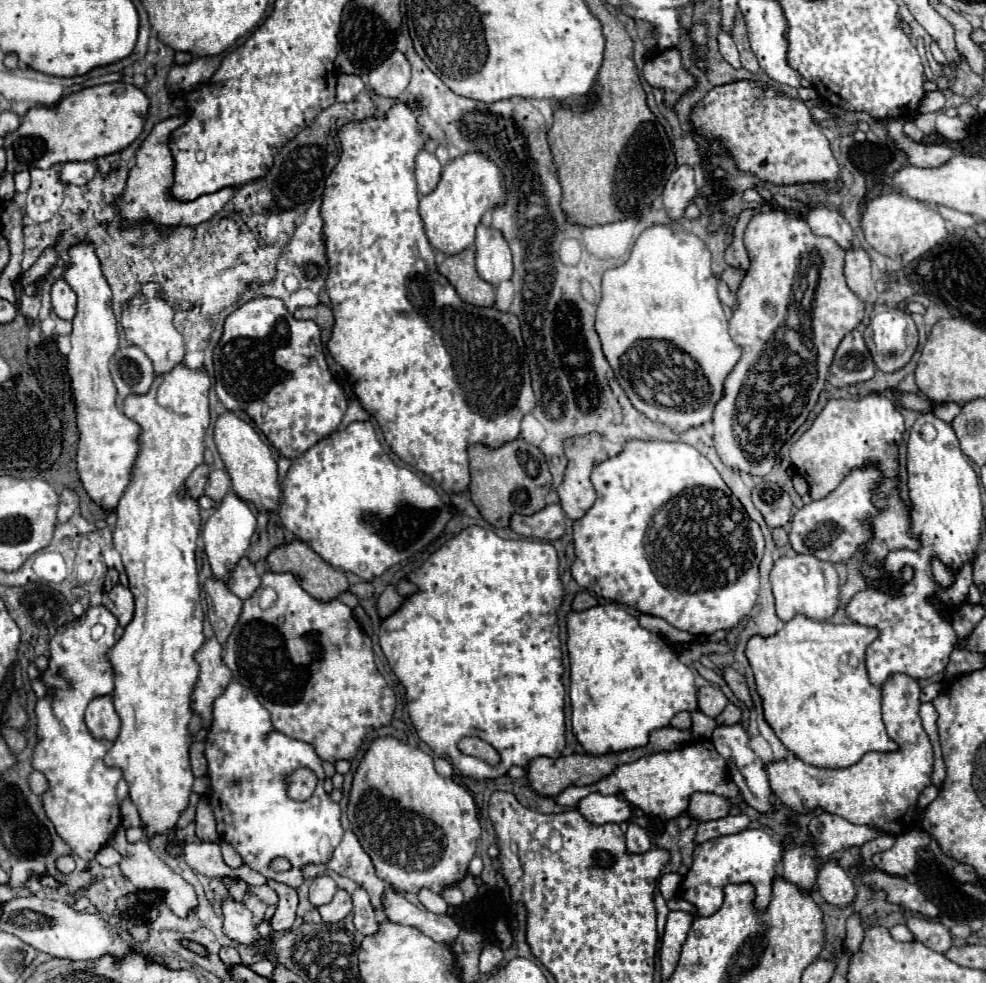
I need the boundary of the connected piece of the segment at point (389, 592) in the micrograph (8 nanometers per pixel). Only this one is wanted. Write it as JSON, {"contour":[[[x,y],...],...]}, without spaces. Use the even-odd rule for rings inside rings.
{"contour":[[[389,584],[379,598],[379,616],[381,618],[391,616],[391,612],[395,612],[395,608],[399,608],[399,604],[403,604],[403,596],[399,596],[395,584]]]}

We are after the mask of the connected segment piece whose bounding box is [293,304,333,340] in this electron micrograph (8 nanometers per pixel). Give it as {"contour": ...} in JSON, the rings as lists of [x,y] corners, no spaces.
{"contour":[[[317,304],[313,308],[297,308],[293,312],[293,316],[297,320],[315,320],[315,324],[319,324],[319,328],[323,330],[323,340],[329,340],[331,326],[333,326],[333,314],[331,314],[329,306]]]}

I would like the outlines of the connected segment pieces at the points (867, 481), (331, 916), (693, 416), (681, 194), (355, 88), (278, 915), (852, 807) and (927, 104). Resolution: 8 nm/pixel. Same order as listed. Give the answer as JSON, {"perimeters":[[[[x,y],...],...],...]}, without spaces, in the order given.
{"perimeters":[[[[875,466],[855,468],[843,480],[843,484],[829,496],[803,506],[791,520],[789,532],[791,548],[797,554],[813,554],[819,560],[827,560],[833,564],[847,562],[857,552],[857,548],[871,536],[869,526],[863,524],[861,520],[877,514],[877,508],[871,504],[871,490],[877,488],[879,480],[881,472]]],[[[337,890],[335,898],[333,898],[329,904],[321,906],[319,912],[321,912],[323,922],[337,924],[339,920],[343,920],[343,918],[351,912],[351,908],[353,908],[353,906],[351,906],[351,896],[349,896],[349,892],[345,892],[345,890]]],[[[653,224],[643,230],[629,260],[603,274],[603,298],[597,308],[595,328],[605,358],[631,404],[647,418],[667,424],[675,432],[711,420],[713,408],[723,396],[723,382],[741,358],[741,348],[727,332],[727,318],[717,298],[717,282],[705,242],[691,232],[665,224]]],[[[683,164],[677,166],[669,176],[663,190],[663,206],[671,218],[681,218],[685,206],[697,196],[697,186],[693,180],[693,168]]],[[[341,74],[337,78],[337,102],[351,102],[363,88],[365,86],[363,86],[359,76]]],[[[267,880],[267,884],[279,894],[279,904],[275,910],[275,916],[271,918],[271,930],[281,932],[291,928],[295,922],[295,910],[297,910],[297,892],[295,888],[289,888],[285,884],[279,884],[275,880]]],[[[893,674],[881,684],[883,692],[883,722],[887,734],[897,742],[895,752],[867,752],[849,768],[817,768],[799,758],[775,760],[765,766],[771,790],[781,804],[793,812],[823,808],[829,814],[843,816],[853,824],[875,828],[893,838],[903,836],[917,824],[917,798],[931,786],[933,748],[921,726],[919,694],[921,686],[907,674]]],[[[935,90],[935,92],[927,92],[925,98],[921,100],[921,106],[919,106],[919,112],[935,112],[935,110],[941,110],[945,106],[945,94]]]]}

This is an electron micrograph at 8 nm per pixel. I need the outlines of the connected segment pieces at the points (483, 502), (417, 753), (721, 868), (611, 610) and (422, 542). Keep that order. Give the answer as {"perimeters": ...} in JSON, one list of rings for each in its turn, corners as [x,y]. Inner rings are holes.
{"perimeters":[[[[517,438],[505,442],[499,448],[469,444],[467,452],[471,462],[471,500],[491,526],[507,528],[513,512],[529,516],[547,504],[545,496],[551,490],[551,474],[545,464],[545,456],[537,446],[527,444],[523,438]]],[[[393,736],[375,738],[363,754],[353,776],[347,818],[351,830],[363,844],[363,850],[371,856],[377,876],[399,892],[419,892],[421,888],[439,892],[445,886],[457,884],[467,874],[467,866],[475,856],[477,838],[481,834],[477,806],[467,788],[455,784],[451,778],[439,776],[429,754]]],[[[743,830],[729,836],[719,836],[707,840],[697,846],[693,868],[683,878],[677,896],[695,904],[699,916],[711,916],[723,904],[723,886],[751,882],[757,890],[755,906],[757,910],[765,910],[771,900],[771,884],[777,876],[777,862],[781,858],[781,846],[773,842],[773,838],[763,830]]],[[[614,602],[597,604],[583,612],[567,614],[567,650],[571,662],[571,724],[575,738],[589,754],[623,752],[647,744],[651,730],[669,726],[671,718],[683,710],[697,710],[697,688],[693,684],[693,672],[679,662],[673,646],[661,636],[639,626],[639,620]]],[[[353,422],[347,430],[337,430],[319,440],[305,452],[305,456],[293,460],[281,488],[281,524],[299,540],[307,542],[309,548],[325,562],[345,572],[353,572],[363,580],[373,580],[391,566],[421,552],[455,516],[455,510],[441,500],[433,486],[425,484],[409,468],[395,464],[375,434],[371,422]]]]}

